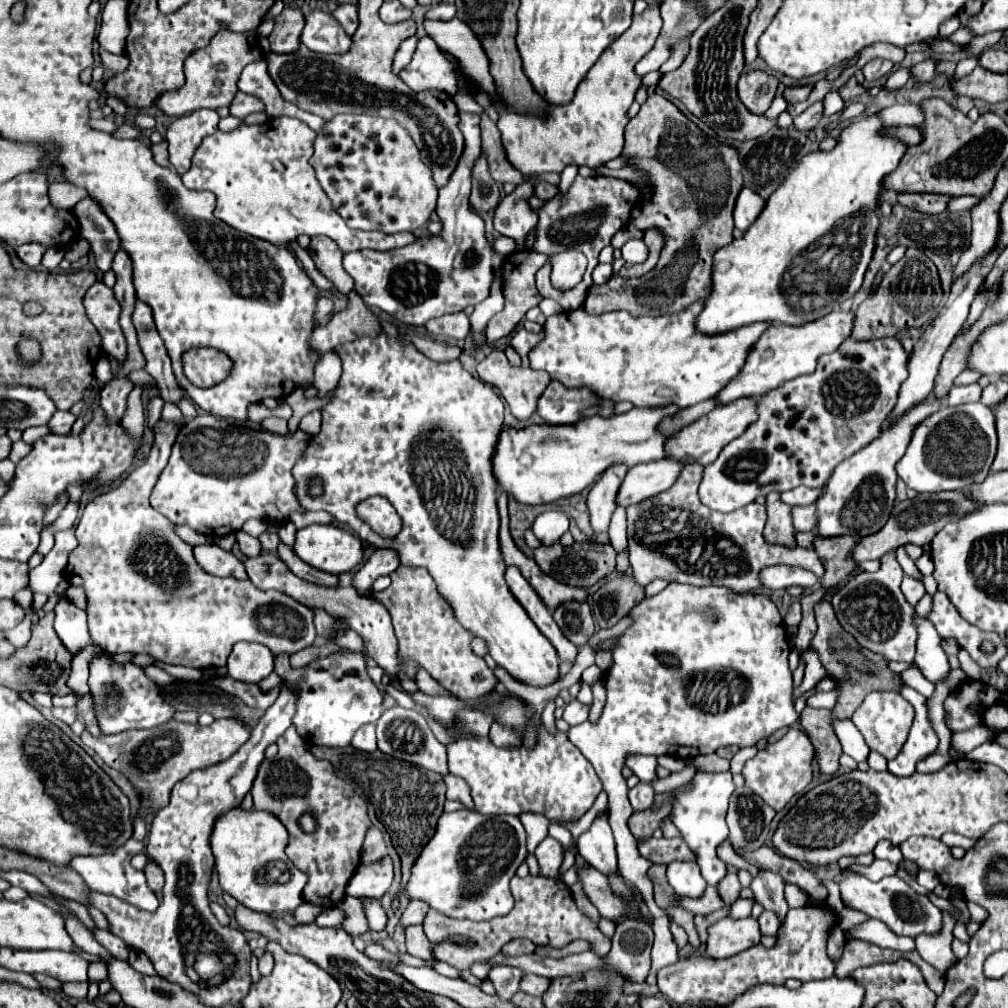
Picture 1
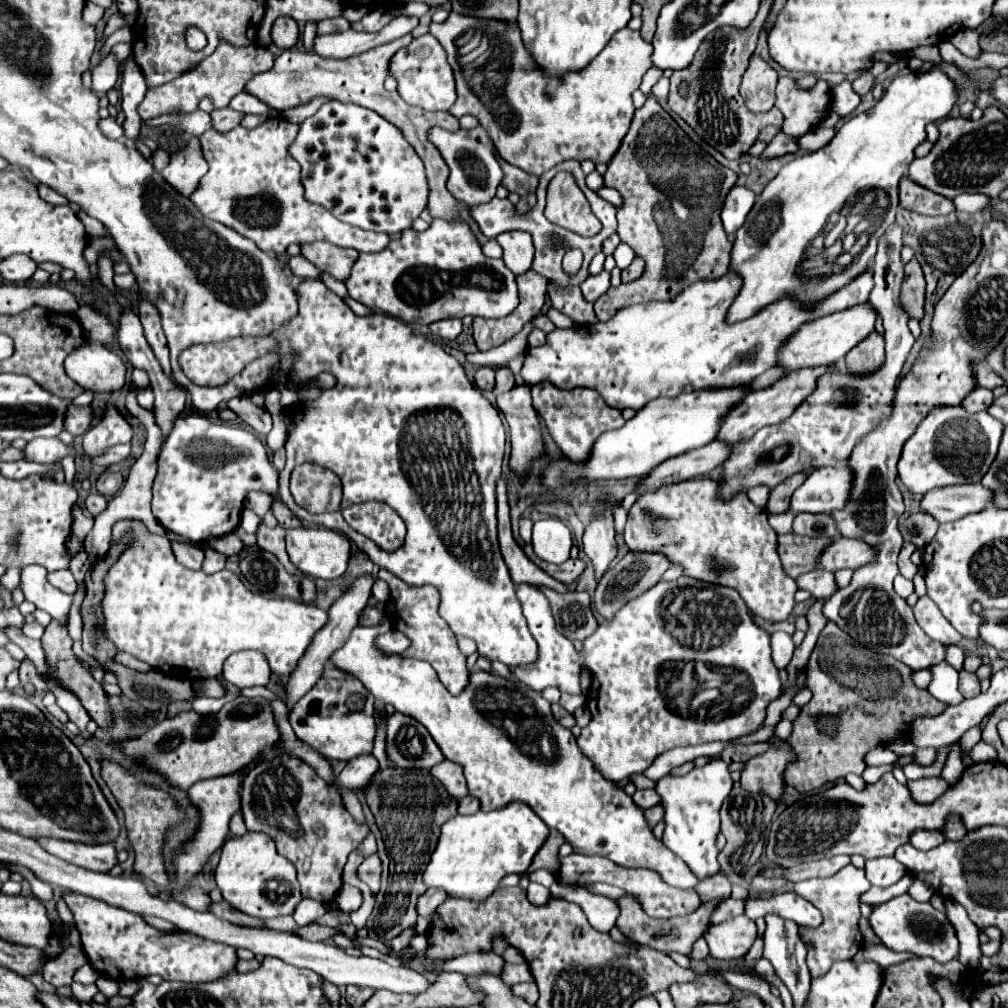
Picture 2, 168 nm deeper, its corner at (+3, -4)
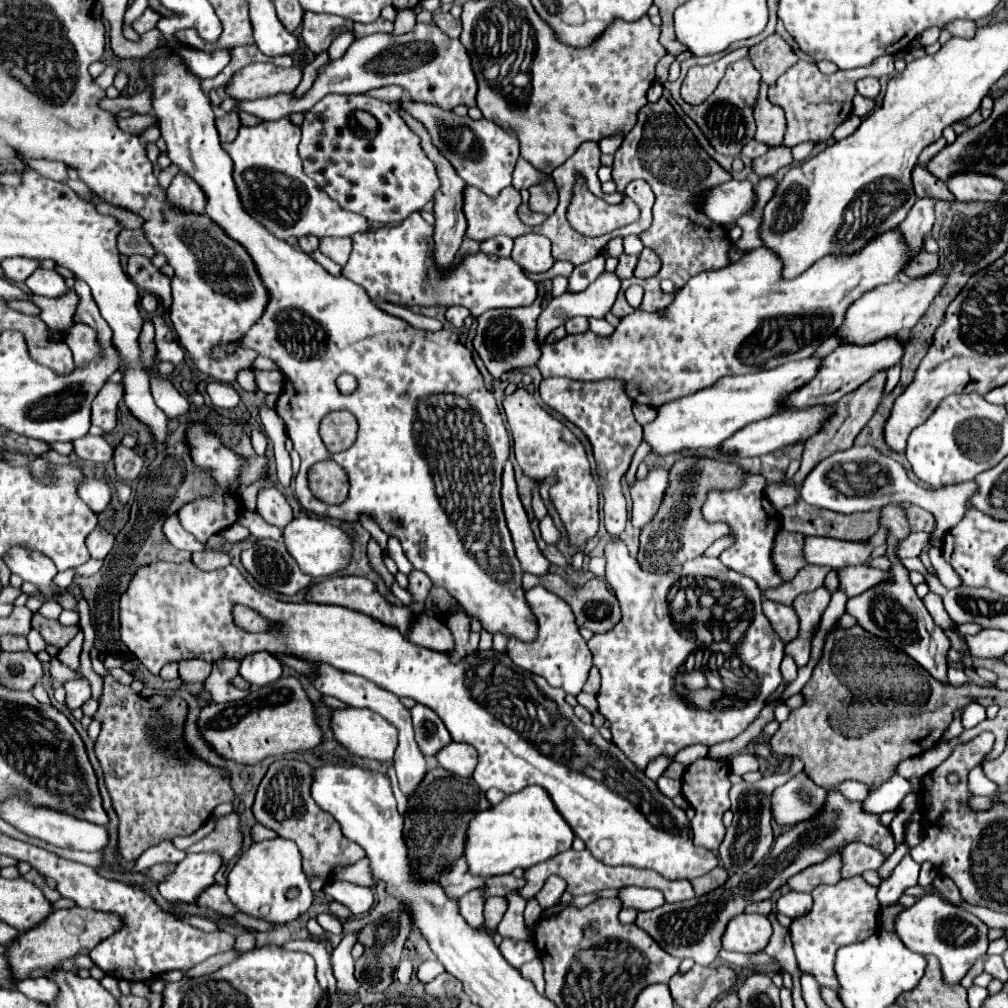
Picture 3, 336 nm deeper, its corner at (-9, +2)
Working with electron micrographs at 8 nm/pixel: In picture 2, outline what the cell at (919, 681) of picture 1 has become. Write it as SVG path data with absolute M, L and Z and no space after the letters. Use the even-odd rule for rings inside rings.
M953 744L955 748L953 748L953 752L949 754L949 758L947 758L947 764L945 764L945 768L943 768L943 778L947 780L947 784L953 784L955 780L959 780L959 776L961 776L961 772L963 772L963 762L961 762L961 758L959 758L959 746L957 744Z

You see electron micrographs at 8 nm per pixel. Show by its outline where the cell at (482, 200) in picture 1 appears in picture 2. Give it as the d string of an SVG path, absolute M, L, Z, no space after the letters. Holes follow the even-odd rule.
M435 126L429 130L429 142L433 142L439 148L443 160L449 166L447 188L455 198L463 200L467 206L475 206L485 204L495 196L495 190L503 180L503 170L495 154L495 144L481 126L473 130L459 128L457 132L449 132L445 128Z

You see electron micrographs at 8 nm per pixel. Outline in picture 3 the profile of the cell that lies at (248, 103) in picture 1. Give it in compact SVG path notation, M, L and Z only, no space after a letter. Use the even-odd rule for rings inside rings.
M227 112L223 116L217 116L217 132L221 140L233 140L237 136L237 130L241 128L241 120L237 112Z

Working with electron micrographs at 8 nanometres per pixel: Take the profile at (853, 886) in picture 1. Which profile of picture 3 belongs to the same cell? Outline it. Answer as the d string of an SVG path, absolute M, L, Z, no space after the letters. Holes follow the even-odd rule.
M937 894L919 898L911 908L905 908L895 918L895 932L899 940L917 954L935 954L941 962L945 982L959 982L973 962L987 952L987 926L963 908L957 908Z

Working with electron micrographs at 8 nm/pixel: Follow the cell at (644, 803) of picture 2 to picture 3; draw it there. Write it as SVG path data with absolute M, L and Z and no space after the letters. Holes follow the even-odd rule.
M661 776L661 778L657 780L657 786L659 786L659 790L661 790L667 798L675 798L677 794L681 794L681 782L679 782L679 780L671 780L671 778Z

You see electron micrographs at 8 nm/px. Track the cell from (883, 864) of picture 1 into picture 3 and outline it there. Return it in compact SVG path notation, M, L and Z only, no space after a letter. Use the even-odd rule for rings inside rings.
M853 876L849 880L839 880L837 884L821 884L813 892L815 906L809 914L795 918L789 926L793 950L799 962L799 968L803 972L815 974L817 982L821 986L837 988L837 978L833 970L835 952L839 946L861 942L869 936L873 936L878 929L877 914L881 910L881 904L877 904L877 886L871 886L865 882L863 876Z

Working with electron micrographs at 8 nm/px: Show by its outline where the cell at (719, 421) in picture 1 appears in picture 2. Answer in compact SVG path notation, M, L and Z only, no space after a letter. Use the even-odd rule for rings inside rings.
M817 366L817 368L803 368L803 370L795 370L789 372L785 378L777 380L775 384L749 392L745 396L745 402L741 402L741 406L737 406L737 410L733 410L733 414L729 414L729 418L725 418L725 426L721 426L721 434L717 438L723 438L723 442L739 442L739 440L749 440L755 436L757 430L761 430L763 426L773 426L773 424L781 424L783 420L787 420L799 406L801 402L815 390L817 380L829 372L829 366Z

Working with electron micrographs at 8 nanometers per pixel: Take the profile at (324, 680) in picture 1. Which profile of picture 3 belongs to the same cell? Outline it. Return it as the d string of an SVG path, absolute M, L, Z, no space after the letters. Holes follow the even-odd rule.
M345 706L345 708L335 708L331 714L331 722L329 722L335 740L353 756L359 758L369 758L369 760L381 760L381 762L389 762L393 758L395 746L397 746L397 730L379 714L375 714L369 708L353 708L353 706Z

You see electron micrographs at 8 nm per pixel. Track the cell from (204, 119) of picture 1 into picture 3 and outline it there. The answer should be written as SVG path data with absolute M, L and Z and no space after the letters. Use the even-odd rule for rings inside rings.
M179 172L173 178L171 186L167 188L167 194L173 206L177 208L183 208L187 212L197 212L197 214L205 212L205 192L201 192L201 188L197 188L197 184L193 184L193 180L185 176L185 172Z

